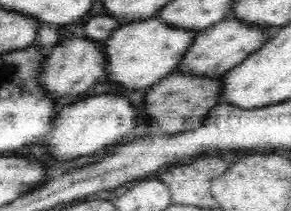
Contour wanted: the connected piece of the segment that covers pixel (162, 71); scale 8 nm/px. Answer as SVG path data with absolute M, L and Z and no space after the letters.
M157 16L124 23L103 42L107 57L105 78L115 82L117 89L126 92L150 89L178 70L197 33L172 26Z

